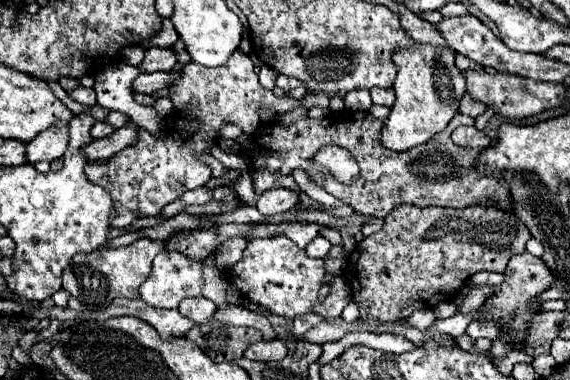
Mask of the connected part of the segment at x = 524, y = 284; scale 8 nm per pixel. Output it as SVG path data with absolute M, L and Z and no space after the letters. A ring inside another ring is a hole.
M523 252L519 256L513 256L507 264L507 270L505 270L505 282L499 286L499 292L495 296L491 296L485 306L493 306L491 310L491 316L489 320L503 320L503 322L509 322L509 328L511 328L511 340L493 340L493 348L491 348L491 354L495 358L501 358L505 356L507 352L511 350L521 350L521 344L523 344L523 338L525 338L525 324L531 322L531 316L535 312L539 312L539 304L527 308L529 300L537 294L541 294L543 290L547 290L553 282L553 274L549 272L549 268L543 264L541 258L535 258L531 256L529 252Z

